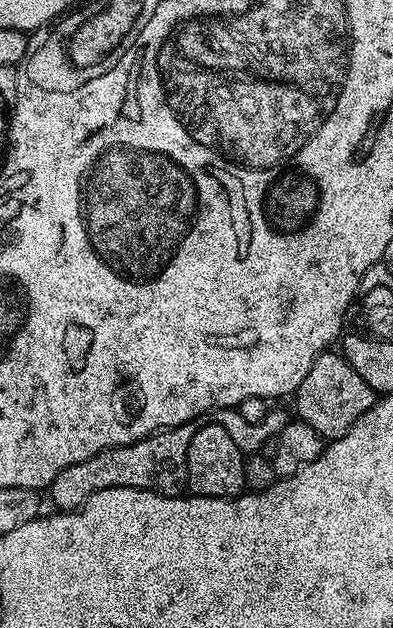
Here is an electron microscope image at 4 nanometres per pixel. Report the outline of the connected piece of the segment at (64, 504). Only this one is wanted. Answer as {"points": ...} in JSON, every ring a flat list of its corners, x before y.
{"points":[[199,420,187,421,185,425,161,429,151,437,144,437,132,445,116,445,113,449,104,449,82,463,66,467,55,477,50,486,52,501,56,504,53,506,60,511,78,509,91,493,114,487,152,489,155,493,165,493,167,497,183,494,188,479,190,439,194,439,200,427]]}

